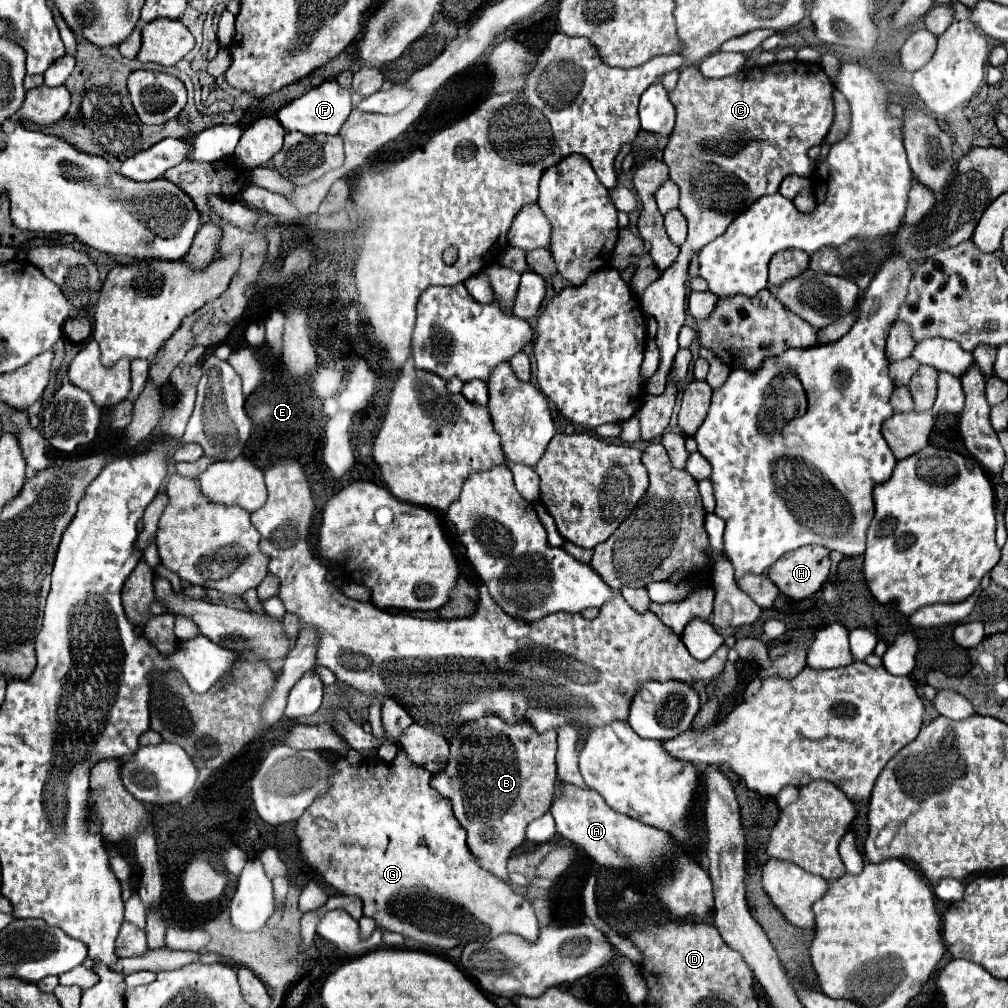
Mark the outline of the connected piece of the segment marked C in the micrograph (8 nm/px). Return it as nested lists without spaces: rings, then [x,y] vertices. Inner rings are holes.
[[[775,62],[765,68],[745,68],[743,72],[737,72],[735,76],[725,76],[723,80],[703,78],[699,68],[693,64],[679,70],[679,82],[669,92],[669,100],[677,110],[677,124],[667,148],[663,150],[663,162],[669,166],[669,180],[679,186],[679,210],[689,222],[689,236],[687,242],[681,246],[679,260],[641,294],[641,308],[647,314],[655,316],[659,324],[657,346],[661,350],[661,366],[649,378],[647,392],[665,390],[667,372],[679,350],[677,336],[685,324],[685,280],[691,254],[699,252],[705,244],[719,238],[729,228],[729,224],[747,210],[747,202],[751,206],[757,198],[765,194],[775,194],[785,176],[797,174],[807,178],[813,174],[813,162],[809,160],[807,150],[821,144],[833,124],[833,90],[835,86],[823,72],[823,68],[809,62]]]

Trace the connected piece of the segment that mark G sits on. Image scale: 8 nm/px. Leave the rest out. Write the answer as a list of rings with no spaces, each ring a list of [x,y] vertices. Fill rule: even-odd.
[[[399,752],[397,754],[397,758],[389,764],[389,762],[381,762],[381,760],[369,760],[369,766],[363,762],[363,764],[359,764],[359,768],[351,768],[351,764],[347,764],[345,760],[339,760],[339,762],[335,762],[335,776],[331,776],[331,782],[333,782],[333,786],[331,786],[331,792],[327,792],[327,796],[323,796],[323,798],[319,798],[319,800],[315,800],[315,804],[311,806],[311,808],[307,808],[307,812],[297,820],[297,836],[299,836],[299,848],[301,848],[301,858],[309,864],[309,866],[313,866],[317,872],[321,872],[323,876],[325,876],[325,882],[327,884],[331,884],[335,890],[339,890],[339,892],[343,892],[343,894],[347,894],[347,896],[359,896],[361,900],[363,900],[363,914],[367,916],[367,918],[373,918],[375,920],[375,924],[377,924],[377,928],[379,930],[389,930],[389,932],[399,932],[399,934],[403,934],[403,936],[409,936],[409,938],[413,938],[413,940],[417,940],[417,942],[421,942],[421,944],[427,944],[427,946],[439,946],[439,948],[453,948],[453,946],[457,946],[459,944],[459,932],[461,932],[461,944],[467,944],[467,942],[489,942],[489,940],[493,940],[493,938],[497,938],[497,936],[501,936],[501,934],[517,934],[517,936],[521,936],[521,938],[525,938],[527,942],[535,942],[537,938],[539,938],[539,922],[537,922],[537,918],[535,918],[535,912],[533,912],[533,908],[531,908],[531,904],[529,904],[529,900],[523,896],[523,894],[519,894],[517,890],[513,890],[513,886],[511,884],[507,884],[507,882],[503,882],[503,880],[499,880],[495,874],[491,874],[489,870],[485,870],[485,868],[479,868],[479,864],[477,864],[477,860],[475,860],[475,856],[469,852],[469,848],[467,848],[467,844],[465,844],[465,832],[463,832],[463,828],[461,828],[461,824],[453,818],[453,812],[451,812],[451,806],[441,798],[441,796],[435,796],[435,790],[431,788],[431,774],[427,772],[427,770],[423,770],[423,768],[419,768],[419,766],[415,766],[415,764],[411,764],[409,760],[407,760],[407,756],[403,756],[403,752]],[[317,818],[325,818],[325,820],[329,820],[329,826],[323,826],[323,824],[317,824]]]

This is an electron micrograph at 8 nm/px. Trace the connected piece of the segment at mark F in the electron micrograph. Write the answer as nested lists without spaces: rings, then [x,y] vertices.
[[[325,80],[317,88],[311,88],[303,96],[299,96],[299,98],[291,100],[289,104],[285,104],[283,108],[279,108],[277,118],[287,132],[297,130],[297,132],[311,136],[311,134],[339,134],[339,128],[343,126],[343,122],[347,120],[349,114],[351,114],[349,90],[341,88],[337,84],[337,80]]]

